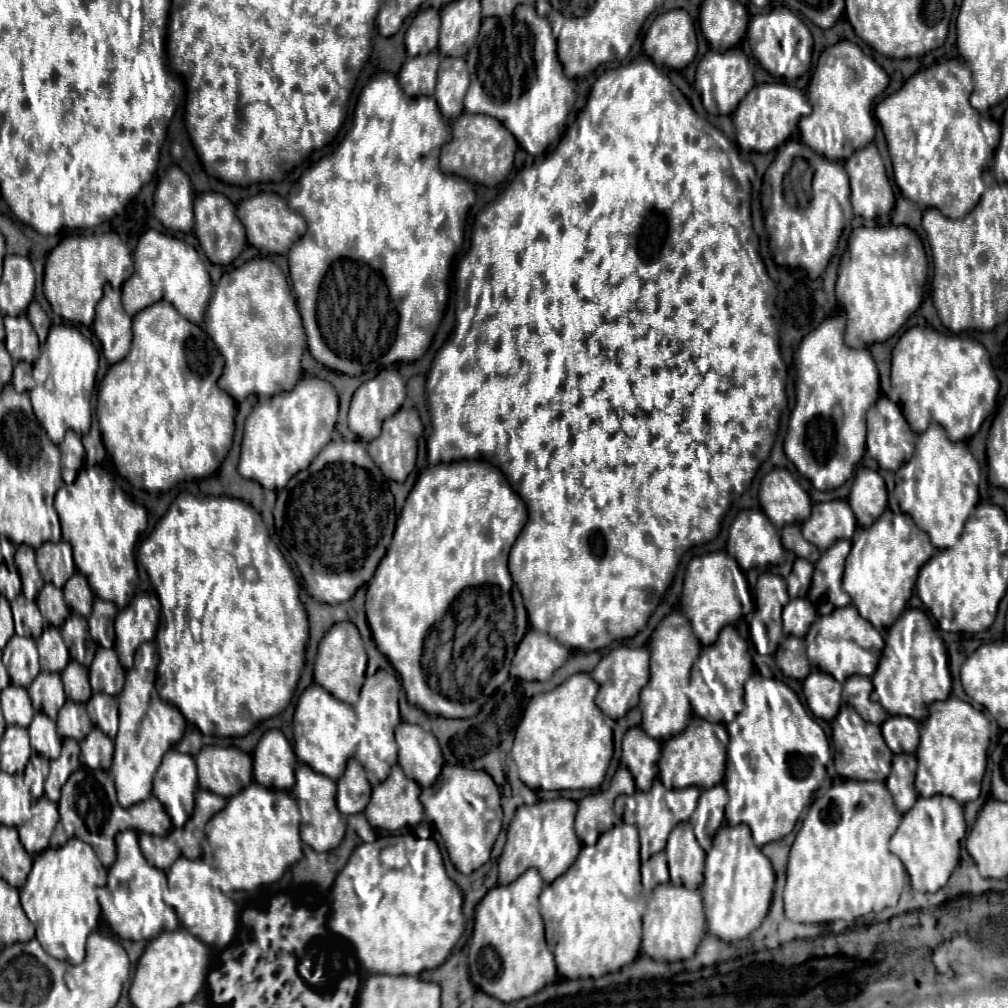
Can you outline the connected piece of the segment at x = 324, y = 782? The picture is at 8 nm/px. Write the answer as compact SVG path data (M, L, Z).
M305 764L297 768L295 780L297 782L291 788L291 794L297 800L299 810L301 810L301 820L303 820L301 840L307 842L317 852L327 852L327 850L337 848L345 836L345 822L343 822L341 812L335 808L335 780L307 768Z

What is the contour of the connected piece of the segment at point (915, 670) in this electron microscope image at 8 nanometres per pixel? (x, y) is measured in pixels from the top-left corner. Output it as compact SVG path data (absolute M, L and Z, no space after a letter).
M913 608L905 610L897 618L897 622L889 628L889 632L885 636L885 648L883 648L881 662L877 666L877 672L871 678L873 680L873 698L877 702L881 702L881 706L889 714L909 716L917 722L923 722L927 718L927 706L935 700L943 700L945 698L943 692L951 694L949 670L933 654L931 638L939 640L937 634L933 634L933 624L923 610L913 610Z

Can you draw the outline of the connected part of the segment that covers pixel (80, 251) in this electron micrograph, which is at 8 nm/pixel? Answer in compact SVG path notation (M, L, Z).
M110 231L103 234L73 234L51 250L45 264L43 292L53 312L62 319L91 326L95 318L95 304L101 300L105 285L115 290L133 274L132 252L121 238Z

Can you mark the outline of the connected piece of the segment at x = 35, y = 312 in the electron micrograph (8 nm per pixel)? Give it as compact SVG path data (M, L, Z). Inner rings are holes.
M35 300L29 304L27 316L29 316L29 320L31 320L31 324L33 324L35 332L39 334L41 344L43 344L43 342L45 342L45 338L47 338L47 334L49 334L49 328L51 328L51 320L49 320L49 316L41 310L41 306L39 306Z

